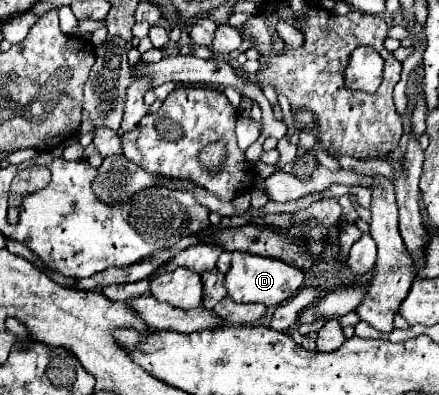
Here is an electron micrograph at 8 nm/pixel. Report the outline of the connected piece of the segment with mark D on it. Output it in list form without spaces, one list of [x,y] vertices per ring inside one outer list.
[[[234,251],[232,267],[224,277],[224,287],[228,291],[228,297],[236,303],[262,303],[266,307],[274,307],[294,297],[302,287],[302,281],[304,281],[302,271],[296,271],[294,267],[280,263],[278,259],[264,259],[258,255],[248,255],[244,251]]]

